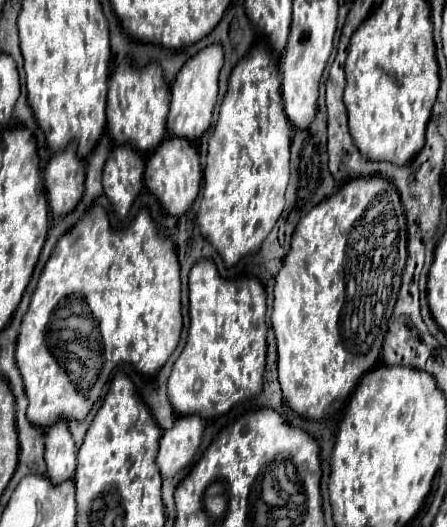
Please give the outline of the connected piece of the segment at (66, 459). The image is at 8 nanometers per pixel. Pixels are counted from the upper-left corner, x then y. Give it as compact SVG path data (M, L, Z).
M60 419L44 433L46 443L46 475L54 483L62 483L66 479L74 477L76 471L76 443L72 439L72 433L68 429L68 421Z

